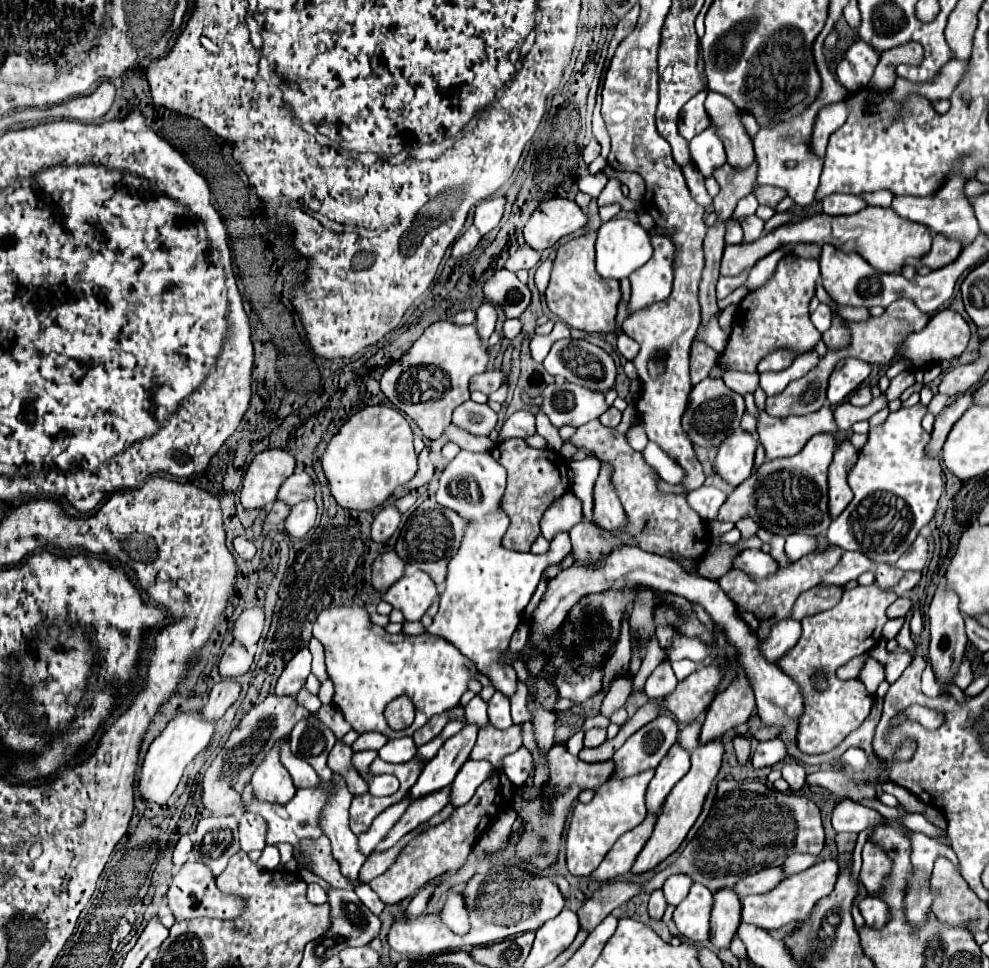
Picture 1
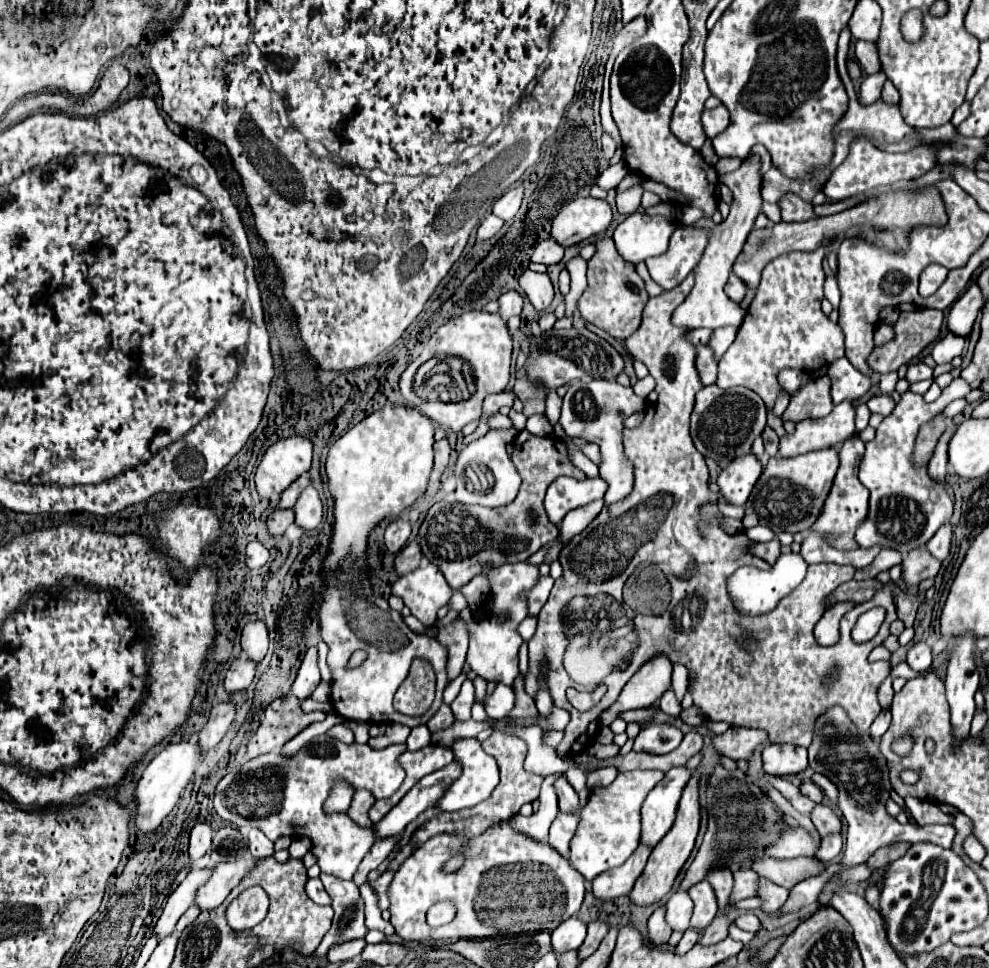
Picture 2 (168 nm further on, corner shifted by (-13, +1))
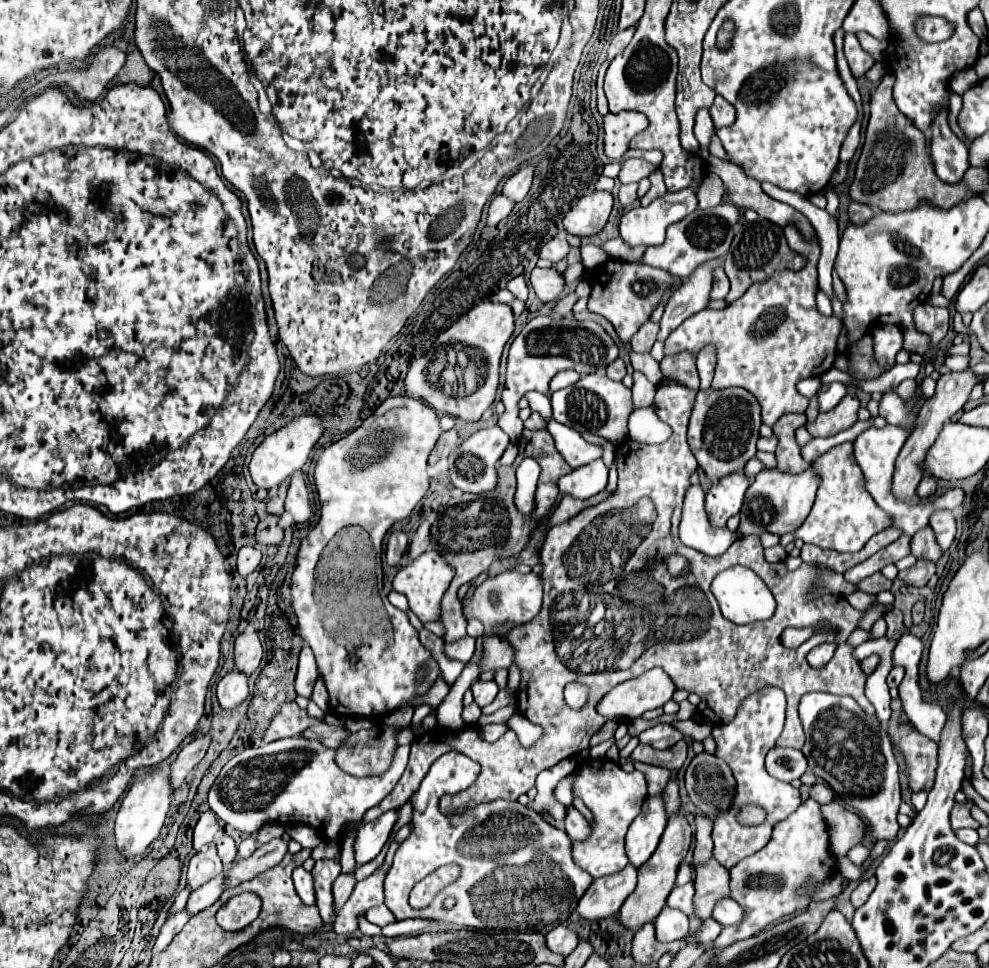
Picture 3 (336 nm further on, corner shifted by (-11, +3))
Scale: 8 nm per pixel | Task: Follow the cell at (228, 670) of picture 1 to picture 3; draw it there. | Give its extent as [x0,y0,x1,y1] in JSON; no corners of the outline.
[217,669,249,709]

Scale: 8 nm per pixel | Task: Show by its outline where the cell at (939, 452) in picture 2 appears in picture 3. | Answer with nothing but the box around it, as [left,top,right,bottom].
[917,473,937,499]

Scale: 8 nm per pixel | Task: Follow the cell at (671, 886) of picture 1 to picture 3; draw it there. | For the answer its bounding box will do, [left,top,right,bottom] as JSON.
[655,905,689,941]

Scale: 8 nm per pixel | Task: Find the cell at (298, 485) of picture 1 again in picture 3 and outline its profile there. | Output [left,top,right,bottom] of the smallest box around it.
[267,483,289,515]

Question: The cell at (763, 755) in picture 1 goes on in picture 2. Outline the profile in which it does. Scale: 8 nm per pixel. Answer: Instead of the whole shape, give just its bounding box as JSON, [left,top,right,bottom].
[763,745,807,775]

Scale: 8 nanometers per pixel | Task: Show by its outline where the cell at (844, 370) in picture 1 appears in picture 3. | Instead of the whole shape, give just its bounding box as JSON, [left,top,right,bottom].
[819,381,847,411]

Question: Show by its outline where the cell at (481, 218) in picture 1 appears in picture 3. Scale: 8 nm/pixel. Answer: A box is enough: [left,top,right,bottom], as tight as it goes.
[501,165,535,203]

